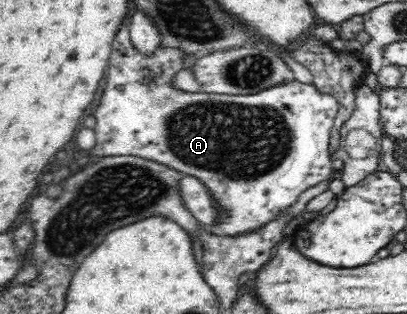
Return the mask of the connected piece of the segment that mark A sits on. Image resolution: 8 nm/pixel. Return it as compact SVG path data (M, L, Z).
M123 23L113 41L101 103L93 113L96 143L86 153L91 160L136 155L168 165L181 173L195 175L209 188L216 204L226 215L207 230L219 236L237 237L240 233L263 227L277 217L277 213L283 213L293 205L301 193L331 175L334 157L330 149L330 133L341 107L335 97L321 93L312 83L297 80L243 96L185 92L175 87L172 79L183 69L186 56L182 49L162 44L153 53L141 53L131 42L129 26Z

